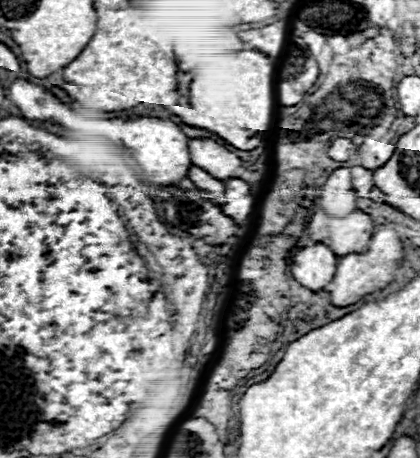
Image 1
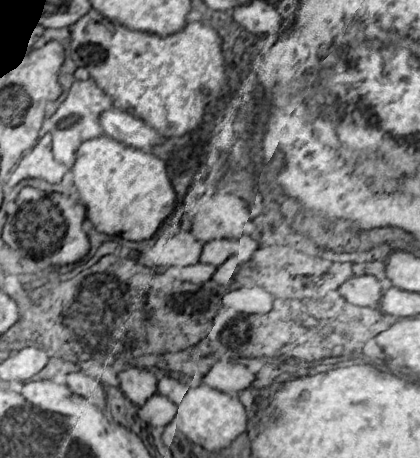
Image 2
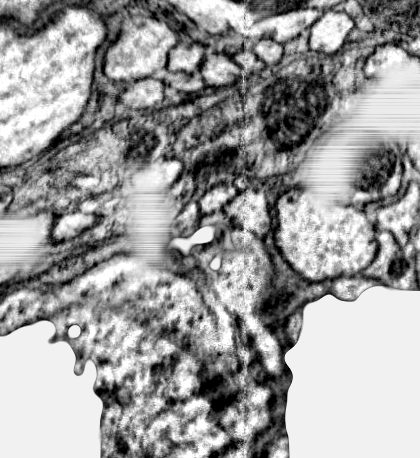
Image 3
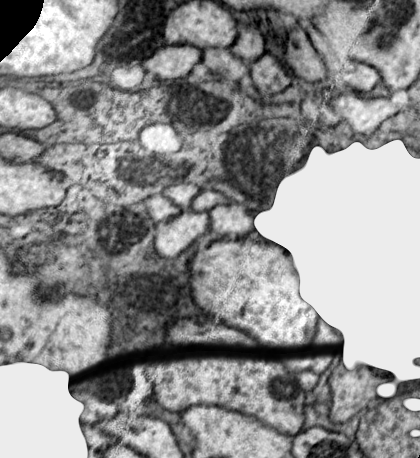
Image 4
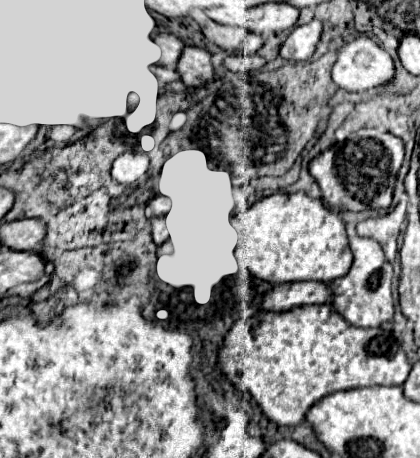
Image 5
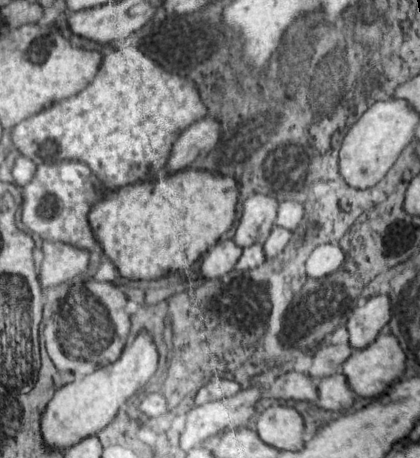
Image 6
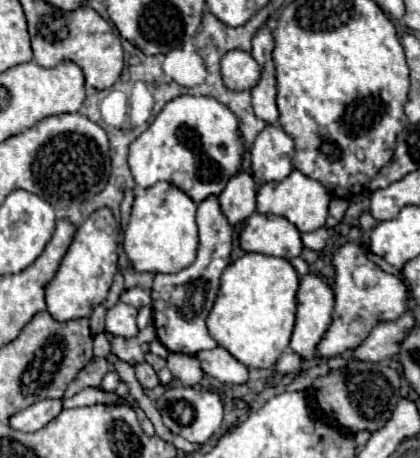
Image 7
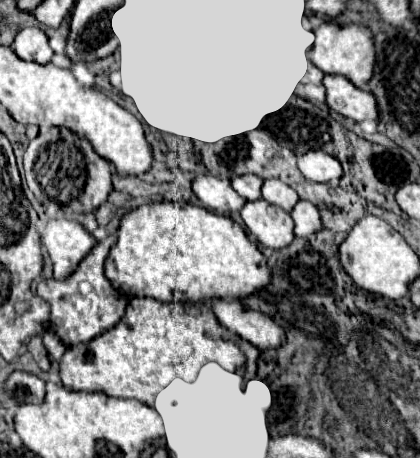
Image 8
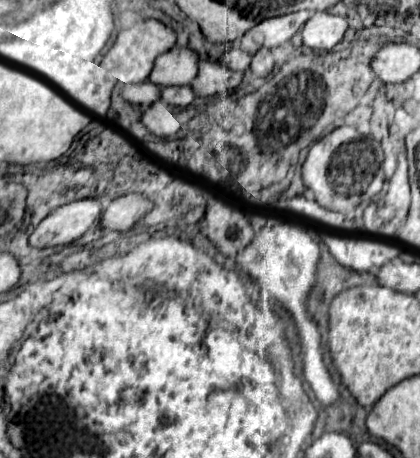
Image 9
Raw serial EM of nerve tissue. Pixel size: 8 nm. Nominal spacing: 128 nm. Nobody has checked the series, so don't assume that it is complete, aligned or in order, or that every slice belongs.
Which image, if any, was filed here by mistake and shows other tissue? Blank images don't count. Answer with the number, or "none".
7

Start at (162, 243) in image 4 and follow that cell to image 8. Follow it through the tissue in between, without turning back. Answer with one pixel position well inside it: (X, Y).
(272, 227)

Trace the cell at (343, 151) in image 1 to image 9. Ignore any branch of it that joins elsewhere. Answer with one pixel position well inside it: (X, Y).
(263, 63)

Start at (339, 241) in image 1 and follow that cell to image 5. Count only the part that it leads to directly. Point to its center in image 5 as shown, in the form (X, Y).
(166, 49)

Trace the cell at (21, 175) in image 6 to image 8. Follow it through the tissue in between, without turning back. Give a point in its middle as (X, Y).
(51, 344)

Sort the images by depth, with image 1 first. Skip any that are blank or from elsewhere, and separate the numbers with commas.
1, 9, 3, 2, 5, 4, 6, 8

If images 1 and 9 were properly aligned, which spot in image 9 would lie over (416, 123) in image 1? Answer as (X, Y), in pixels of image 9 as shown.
(308, 31)

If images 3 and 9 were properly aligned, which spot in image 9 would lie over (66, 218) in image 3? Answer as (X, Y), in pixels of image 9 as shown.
(85, 215)

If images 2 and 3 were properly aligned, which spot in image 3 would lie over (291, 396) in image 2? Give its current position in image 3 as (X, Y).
(62, 105)

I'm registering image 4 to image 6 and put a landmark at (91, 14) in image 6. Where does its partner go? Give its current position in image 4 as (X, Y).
(142, 446)

